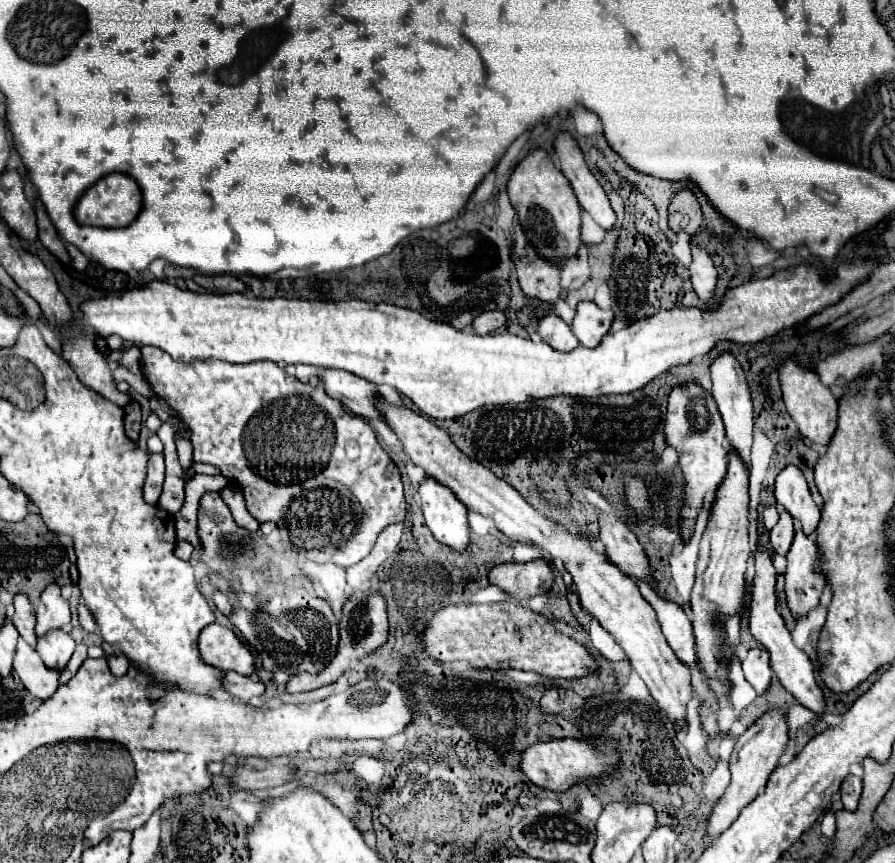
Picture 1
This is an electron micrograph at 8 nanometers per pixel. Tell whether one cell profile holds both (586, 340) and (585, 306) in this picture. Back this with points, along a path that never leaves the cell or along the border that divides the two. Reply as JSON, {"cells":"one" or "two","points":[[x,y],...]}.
{"cells":"one","points":[[584,323]]}

